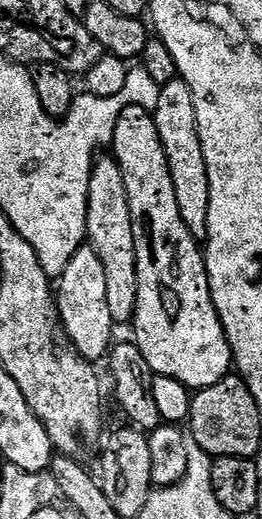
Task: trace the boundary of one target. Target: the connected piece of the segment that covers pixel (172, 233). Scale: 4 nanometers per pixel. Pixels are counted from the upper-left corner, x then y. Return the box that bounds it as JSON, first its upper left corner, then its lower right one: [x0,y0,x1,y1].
[112,105,235,392]

